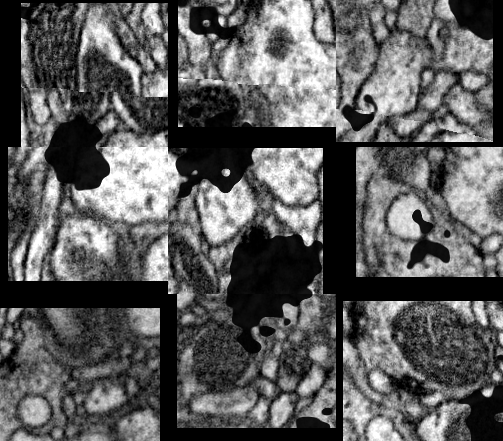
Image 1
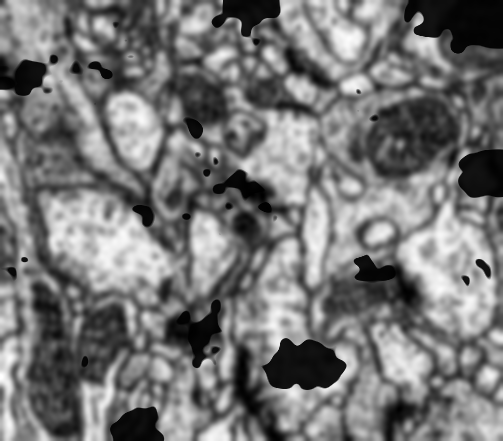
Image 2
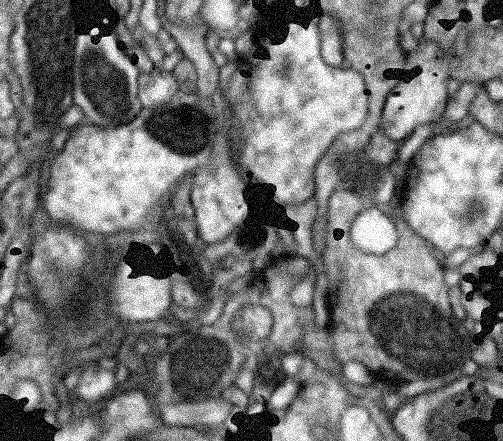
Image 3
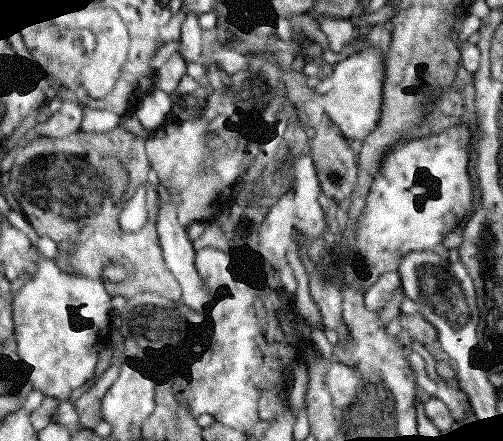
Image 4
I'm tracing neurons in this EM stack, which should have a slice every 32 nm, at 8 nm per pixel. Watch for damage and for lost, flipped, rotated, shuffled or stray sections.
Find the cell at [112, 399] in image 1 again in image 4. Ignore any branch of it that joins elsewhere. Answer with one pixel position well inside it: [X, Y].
[340, 33]

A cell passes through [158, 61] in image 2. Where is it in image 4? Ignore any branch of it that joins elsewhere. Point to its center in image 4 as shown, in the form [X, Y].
[312, 104]

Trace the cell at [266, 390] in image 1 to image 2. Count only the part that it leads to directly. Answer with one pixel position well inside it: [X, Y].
[231, 72]

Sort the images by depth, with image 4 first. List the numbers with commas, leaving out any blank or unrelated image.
4, 2, 3, 1

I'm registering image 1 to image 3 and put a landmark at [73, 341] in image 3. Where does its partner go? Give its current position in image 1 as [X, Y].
[82, 358]

